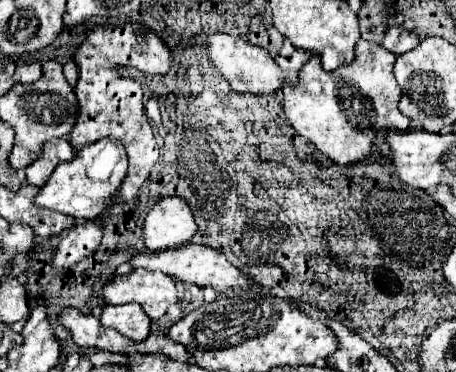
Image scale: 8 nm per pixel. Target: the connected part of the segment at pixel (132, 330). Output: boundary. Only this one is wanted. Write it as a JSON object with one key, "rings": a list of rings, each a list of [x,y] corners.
{"rings":[[[122,304],[122,306],[104,306],[100,322],[106,328],[116,328],[122,336],[142,342],[150,334],[150,318],[138,304]]]}

